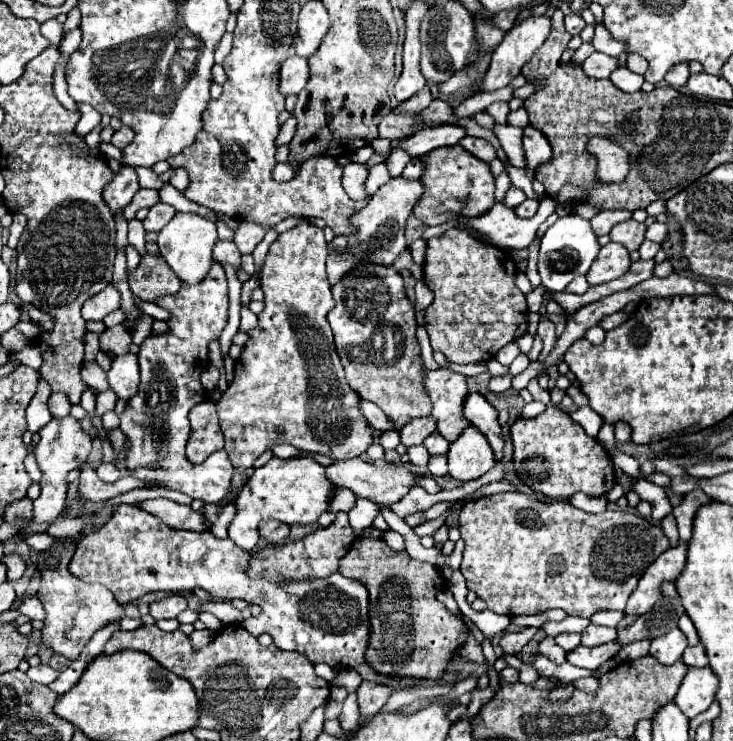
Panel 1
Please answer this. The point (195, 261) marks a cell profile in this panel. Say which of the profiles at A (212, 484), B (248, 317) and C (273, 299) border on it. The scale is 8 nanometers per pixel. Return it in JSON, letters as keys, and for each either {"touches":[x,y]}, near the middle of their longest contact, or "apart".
{"A":{"touches":[202,278]},"B":"apart","C":"apart"}

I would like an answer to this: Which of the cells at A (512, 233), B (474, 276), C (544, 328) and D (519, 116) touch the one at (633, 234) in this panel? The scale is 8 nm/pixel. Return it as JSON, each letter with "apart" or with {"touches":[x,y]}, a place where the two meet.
{"A":"apart","B":"apart","C":"apart","D":"apart"}

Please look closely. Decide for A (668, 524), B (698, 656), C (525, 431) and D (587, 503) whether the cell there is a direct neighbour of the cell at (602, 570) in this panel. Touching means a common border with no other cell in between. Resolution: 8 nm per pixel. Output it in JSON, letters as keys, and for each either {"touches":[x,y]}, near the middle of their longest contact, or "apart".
{"A":{"touches":[665,534]},"B":"apart","C":{"touches":[555,499]},"D":{"touches":[586,511]}}

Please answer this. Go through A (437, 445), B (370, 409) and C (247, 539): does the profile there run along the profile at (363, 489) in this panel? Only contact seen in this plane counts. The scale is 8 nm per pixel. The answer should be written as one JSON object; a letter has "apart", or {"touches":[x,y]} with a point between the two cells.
{"A":"apart","B":"apart","C":{"touches":[327,477]}}

